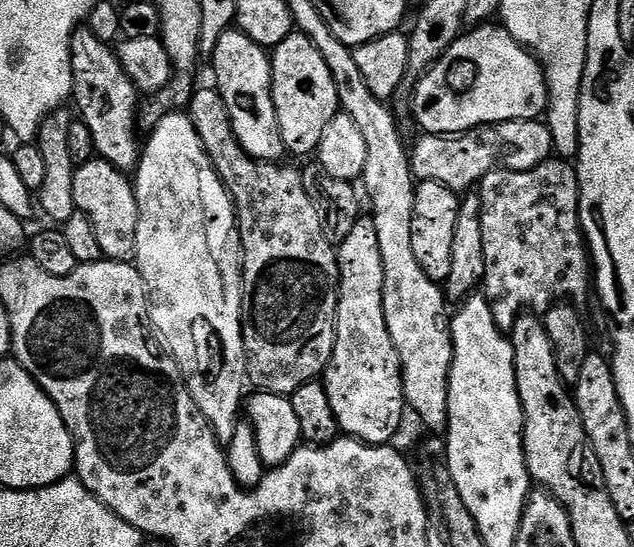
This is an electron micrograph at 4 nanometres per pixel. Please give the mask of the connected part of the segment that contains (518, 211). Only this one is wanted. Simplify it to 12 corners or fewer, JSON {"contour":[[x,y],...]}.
{"contour":[[553,157],[479,184],[483,293],[502,331],[593,270],[576,170]]}

